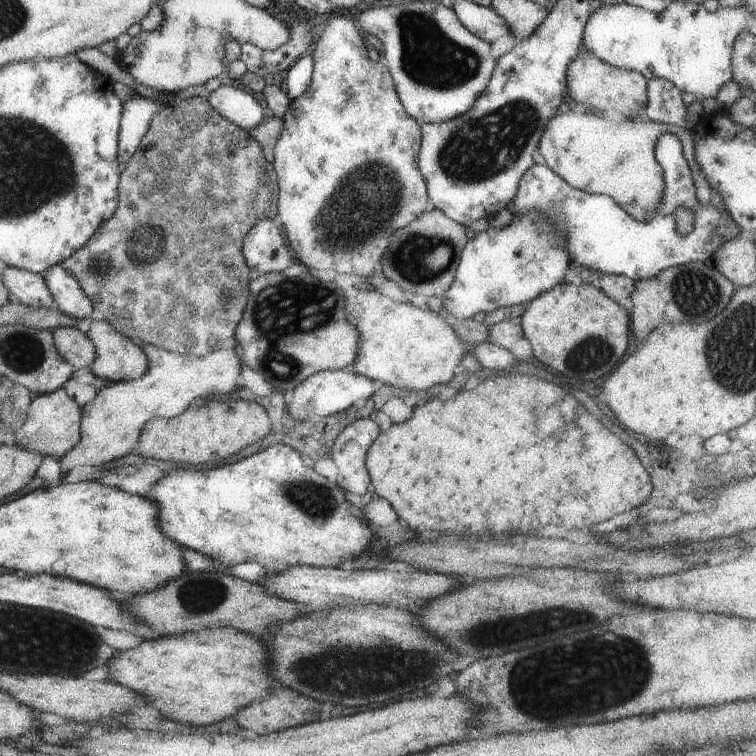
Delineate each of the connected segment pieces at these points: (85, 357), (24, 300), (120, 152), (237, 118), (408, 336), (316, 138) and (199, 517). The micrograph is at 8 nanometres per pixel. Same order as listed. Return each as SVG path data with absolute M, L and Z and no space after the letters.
M57 327L52 330L55 348L74 369L89 366L94 359L94 346L85 333L75 327Z
M4 266L1 280L6 290L22 305L36 309L55 307L53 297L39 273Z
M137 93L122 102L118 128L117 158L127 162L137 150L137 145L148 129L150 118L157 111L158 102L151 102Z
M221 82L218 88L215 88L209 94L206 101L215 112L218 112L223 118L226 118L239 128L249 130L263 120L263 108L255 101L250 90L237 83Z
M360 290L353 297L347 297L344 302L345 316L358 332L356 357L351 363L351 370L372 381L383 385L391 385L410 391L425 391L436 384L443 384L453 378L459 370L459 362L467 353L462 340L455 334L450 320L442 313L434 313L427 309L414 307L409 303L391 300L380 292Z
M343 12L336 16L331 13L320 29L310 54L313 68L309 84L297 98L289 101L274 146L272 165L278 182L276 222L287 236L295 260L303 266L367 278L379 270L393 230L430 208L417 162L420 130L406 115L388 68L382 61L374 62L367 57L363 39L352 21Z
M272 444L263 448L259 452L248 456L239 462L228 465L217 466L216 468L207 468L207 470L192 471L190 467L177 465L176 470L164 472L165 476L155 481L151 490L143 495L146 499L152 500L158 508L157 522L158 527L163 535L169 537L175 544L185 546L200 552L204 556L217 560L223 566L233 566L242 562L257 562L265 567L271 573L283 572L288 566L305 565L308 567L338 567L340 562L345 558L355 559L361 552L365 552L375 540L371 533L371 527L362 519L357 519L350 514L347 509L350 503L343 497L343 492L335 484L329 484L329 481L319 476L311 467L303 465L301 454L297 453L294 448L284 444Z

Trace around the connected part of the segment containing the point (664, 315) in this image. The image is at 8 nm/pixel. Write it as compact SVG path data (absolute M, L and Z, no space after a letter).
M695 261L664 268L653 278L634 281L634 289L628 296L631 300L631 308L627 310L628 329L639 343L663 323L696 325L705 322L727 306L735 289L736 286L710 264L710 261Z

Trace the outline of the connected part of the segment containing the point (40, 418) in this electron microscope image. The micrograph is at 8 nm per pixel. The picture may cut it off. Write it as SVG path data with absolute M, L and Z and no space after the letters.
M61 386L53 392L43 393L31 398L22 425L15 431L15 442L19 448L42 454L58 456L73 448L80 439L81 408L73 397L66 394Z

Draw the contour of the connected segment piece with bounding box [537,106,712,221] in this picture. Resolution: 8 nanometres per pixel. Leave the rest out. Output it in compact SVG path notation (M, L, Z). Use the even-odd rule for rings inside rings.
M569 106L561 108L547 122L538 142L538 152L545 166L558 174L570 187L592 195L610 196L629 216L648 221L656 212L664 193L662 168L654 157L656 140L665 133L674 134L681 143L688 164L689 178L695 185L696 199L706 205L712 190L694 159L694 141L690 132L675 125L665 125L644 118L606 119L590 112L576 113Z

